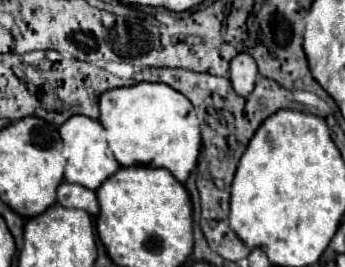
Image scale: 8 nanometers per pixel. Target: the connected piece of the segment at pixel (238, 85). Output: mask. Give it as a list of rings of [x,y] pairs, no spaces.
[[[237,54],[229,68],[229,80],[239,96],[247,96],[257,80],[257,64],[249,54]]]

